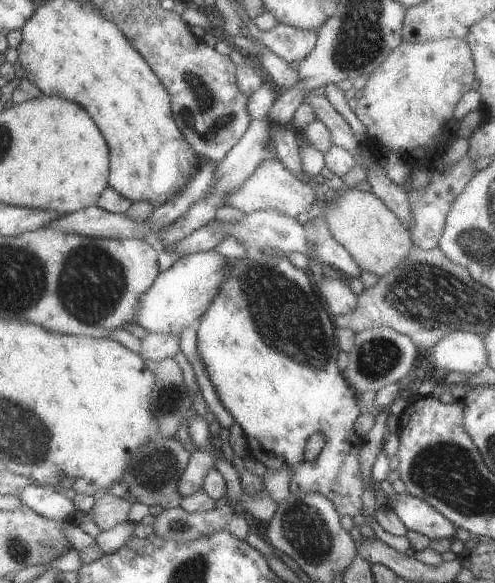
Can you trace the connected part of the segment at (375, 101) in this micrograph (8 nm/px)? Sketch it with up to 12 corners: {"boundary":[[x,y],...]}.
{"boundary":[[463,38],[402,41],[357,94],[376,145],[416,164],[470,90]]}

